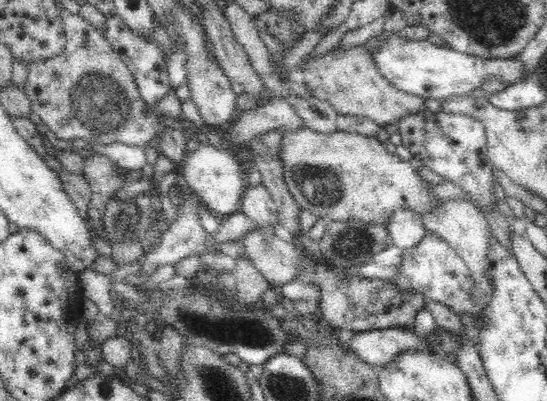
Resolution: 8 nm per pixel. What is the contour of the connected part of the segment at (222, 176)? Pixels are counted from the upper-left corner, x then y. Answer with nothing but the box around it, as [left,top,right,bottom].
[179,142,247,217]

